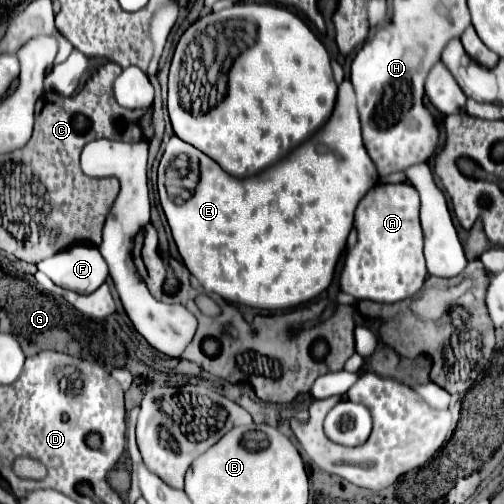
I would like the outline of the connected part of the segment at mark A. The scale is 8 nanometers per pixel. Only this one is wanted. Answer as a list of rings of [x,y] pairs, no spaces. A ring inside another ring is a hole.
[[[378,183],[356,207],[354,229],[358,243],[346,255],[340,289],[354,299],[370,299],[378,303],[396,303],[420,291],[426,279],[426,263],[422,255],[422,229],[418,219],[420,199],[410,183]]]

